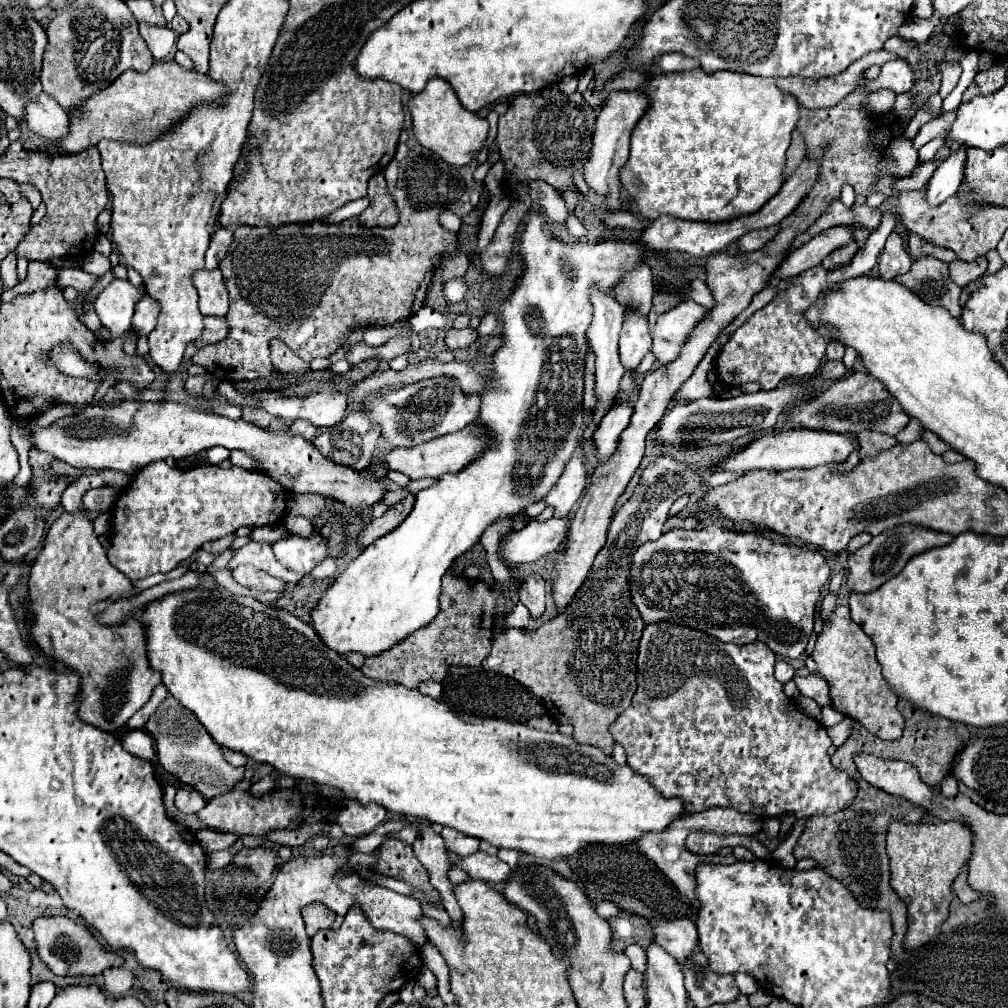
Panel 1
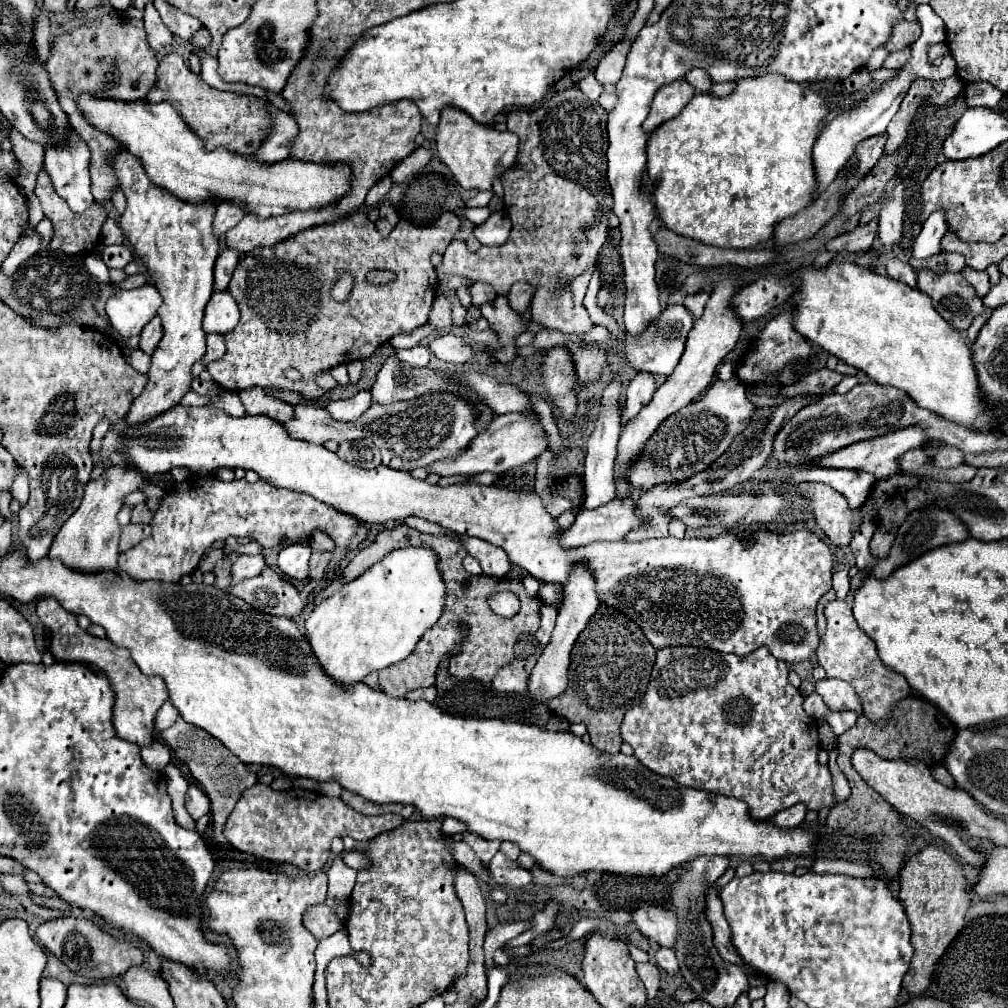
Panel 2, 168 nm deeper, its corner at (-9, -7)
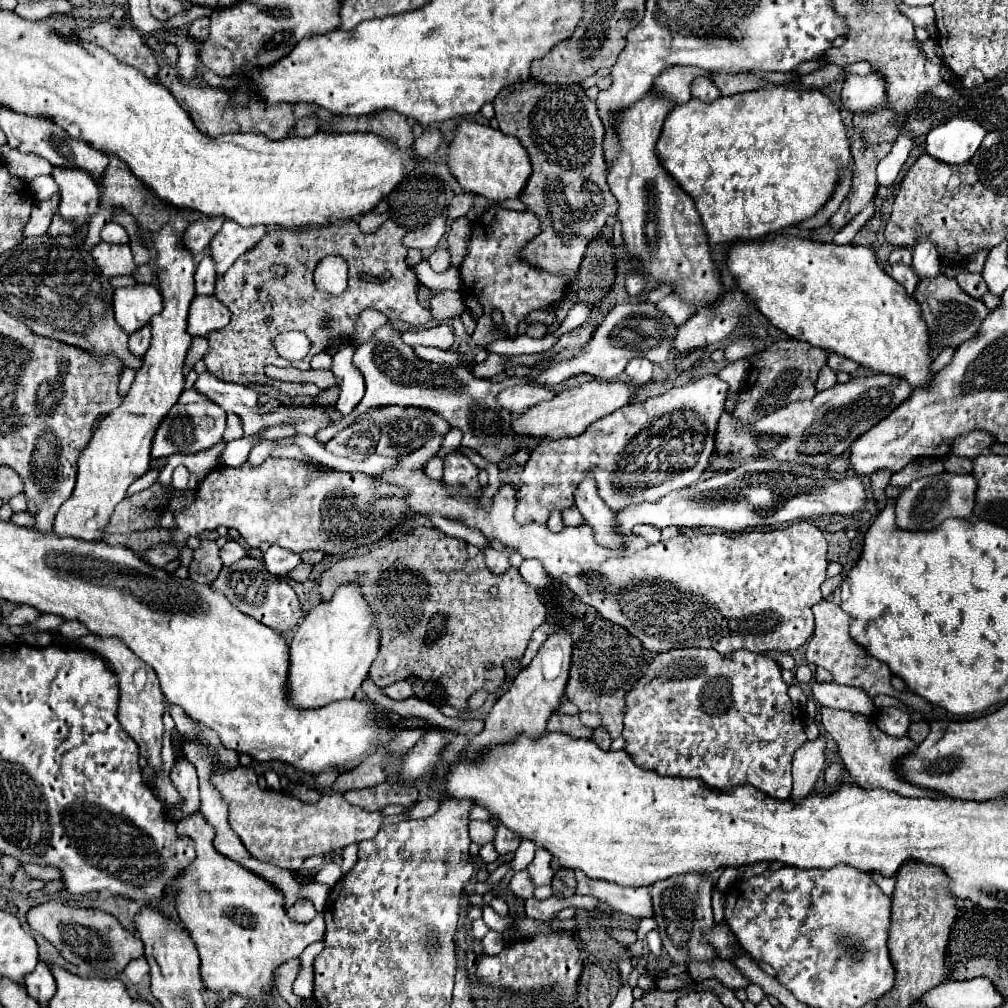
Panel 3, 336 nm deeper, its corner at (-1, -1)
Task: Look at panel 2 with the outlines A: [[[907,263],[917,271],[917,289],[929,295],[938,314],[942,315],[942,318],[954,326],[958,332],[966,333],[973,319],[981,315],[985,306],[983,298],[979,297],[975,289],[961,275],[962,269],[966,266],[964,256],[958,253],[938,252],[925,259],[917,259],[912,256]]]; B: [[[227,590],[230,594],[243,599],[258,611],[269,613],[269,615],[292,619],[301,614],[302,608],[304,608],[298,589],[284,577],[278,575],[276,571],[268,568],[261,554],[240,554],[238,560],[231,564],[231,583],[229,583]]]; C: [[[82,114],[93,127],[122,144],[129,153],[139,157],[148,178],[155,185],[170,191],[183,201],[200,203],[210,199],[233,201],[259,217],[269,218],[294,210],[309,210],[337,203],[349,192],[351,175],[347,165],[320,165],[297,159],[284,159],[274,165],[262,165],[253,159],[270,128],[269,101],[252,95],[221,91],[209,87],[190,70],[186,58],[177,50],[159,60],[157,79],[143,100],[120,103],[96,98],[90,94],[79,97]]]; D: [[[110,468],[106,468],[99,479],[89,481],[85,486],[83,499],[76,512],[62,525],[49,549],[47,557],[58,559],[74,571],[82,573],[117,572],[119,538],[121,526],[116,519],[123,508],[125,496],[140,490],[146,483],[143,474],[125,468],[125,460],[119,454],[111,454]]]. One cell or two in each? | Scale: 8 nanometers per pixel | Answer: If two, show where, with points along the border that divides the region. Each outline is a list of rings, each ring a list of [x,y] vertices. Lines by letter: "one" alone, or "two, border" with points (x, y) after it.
A: two, border (917, 271), (921, 268), (930, 268), (936, 272), (960, 272)
B: two, border (267, 568), (251, 578), (237, 582), (229, 590)
C: two, border (142, 102), (167, 102), (208, 150), (224, 146), (240, 154), (252, 156)
D: one

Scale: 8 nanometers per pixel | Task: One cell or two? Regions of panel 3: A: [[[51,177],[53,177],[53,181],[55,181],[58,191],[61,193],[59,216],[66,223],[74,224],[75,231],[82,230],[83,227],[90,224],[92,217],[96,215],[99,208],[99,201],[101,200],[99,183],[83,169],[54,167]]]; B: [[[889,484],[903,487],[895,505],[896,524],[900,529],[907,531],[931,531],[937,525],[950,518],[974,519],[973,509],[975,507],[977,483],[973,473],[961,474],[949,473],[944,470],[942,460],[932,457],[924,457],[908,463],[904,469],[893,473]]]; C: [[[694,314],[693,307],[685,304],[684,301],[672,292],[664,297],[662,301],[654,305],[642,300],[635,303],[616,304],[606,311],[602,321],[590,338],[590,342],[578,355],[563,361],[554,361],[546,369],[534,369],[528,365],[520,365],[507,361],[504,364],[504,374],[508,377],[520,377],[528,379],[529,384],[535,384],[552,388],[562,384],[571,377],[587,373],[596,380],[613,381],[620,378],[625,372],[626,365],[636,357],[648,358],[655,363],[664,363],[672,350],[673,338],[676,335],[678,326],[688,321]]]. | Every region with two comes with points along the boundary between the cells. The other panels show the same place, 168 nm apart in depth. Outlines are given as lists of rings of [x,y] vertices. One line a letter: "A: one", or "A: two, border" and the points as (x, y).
A: one
B: two, border (945, 470), (922, 476), (903, 487)
C: two, border (656, 305), (655, 307), (677, 326)

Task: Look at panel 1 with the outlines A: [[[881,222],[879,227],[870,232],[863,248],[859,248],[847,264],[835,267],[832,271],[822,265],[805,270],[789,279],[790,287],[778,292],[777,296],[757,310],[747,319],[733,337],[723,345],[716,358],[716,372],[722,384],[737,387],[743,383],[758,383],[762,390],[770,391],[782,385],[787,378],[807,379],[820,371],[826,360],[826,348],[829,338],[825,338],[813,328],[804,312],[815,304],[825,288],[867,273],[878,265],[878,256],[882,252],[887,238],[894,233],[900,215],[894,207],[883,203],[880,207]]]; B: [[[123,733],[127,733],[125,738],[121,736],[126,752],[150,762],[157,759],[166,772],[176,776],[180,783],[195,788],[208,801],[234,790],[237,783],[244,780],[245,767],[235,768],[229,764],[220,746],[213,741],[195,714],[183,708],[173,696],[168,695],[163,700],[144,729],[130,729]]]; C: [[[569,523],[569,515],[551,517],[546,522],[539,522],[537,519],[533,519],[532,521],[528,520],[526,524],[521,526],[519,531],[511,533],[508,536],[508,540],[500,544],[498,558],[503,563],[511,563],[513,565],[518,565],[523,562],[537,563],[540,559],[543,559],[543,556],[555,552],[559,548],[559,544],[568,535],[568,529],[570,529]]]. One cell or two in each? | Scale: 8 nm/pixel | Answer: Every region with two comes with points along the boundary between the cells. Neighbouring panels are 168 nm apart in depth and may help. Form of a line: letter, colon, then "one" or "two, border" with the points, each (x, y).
A: one
B: two, border (143, 729), (153, 739), (156, 758)
C: one

